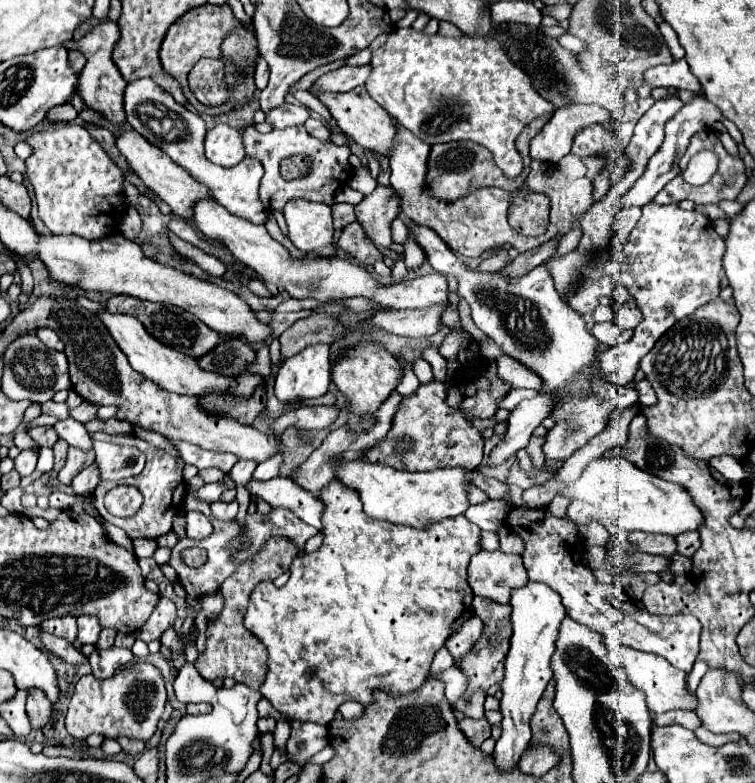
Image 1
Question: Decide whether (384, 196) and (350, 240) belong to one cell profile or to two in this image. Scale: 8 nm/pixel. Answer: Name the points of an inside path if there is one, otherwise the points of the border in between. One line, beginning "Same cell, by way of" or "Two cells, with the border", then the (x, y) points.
Two cells, with the border (356, 222), (359, 222), (361, 224), (361, 227), (363, 228), (365, 235), (373, 242)

